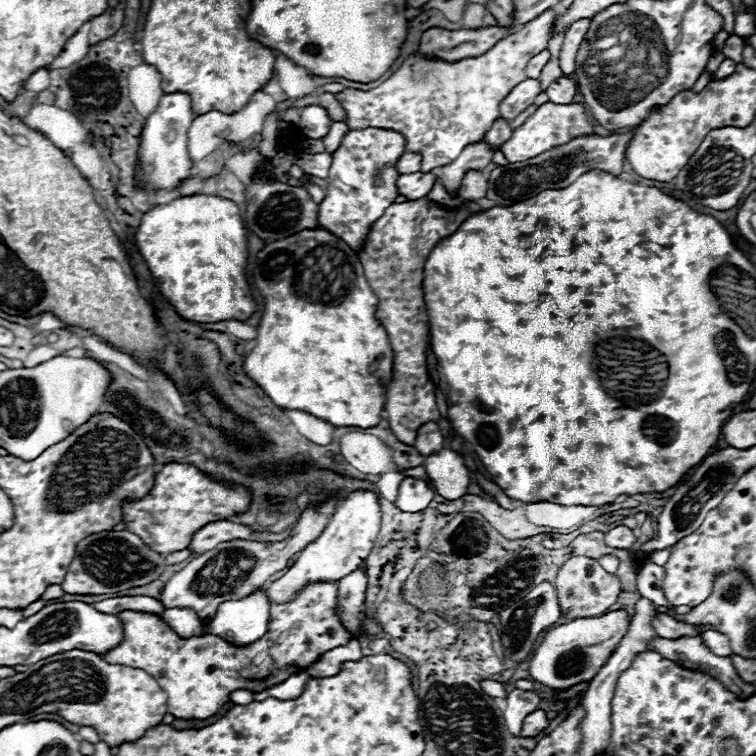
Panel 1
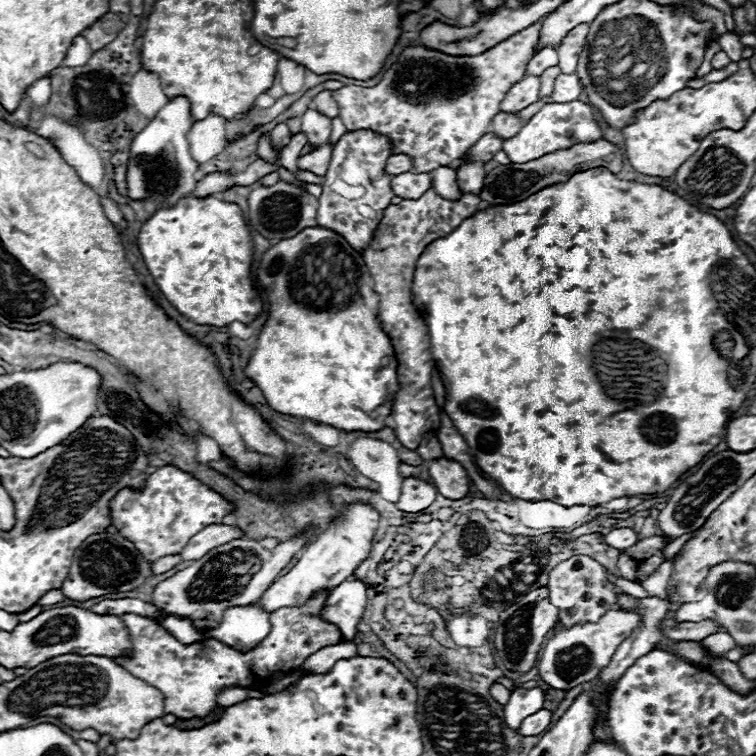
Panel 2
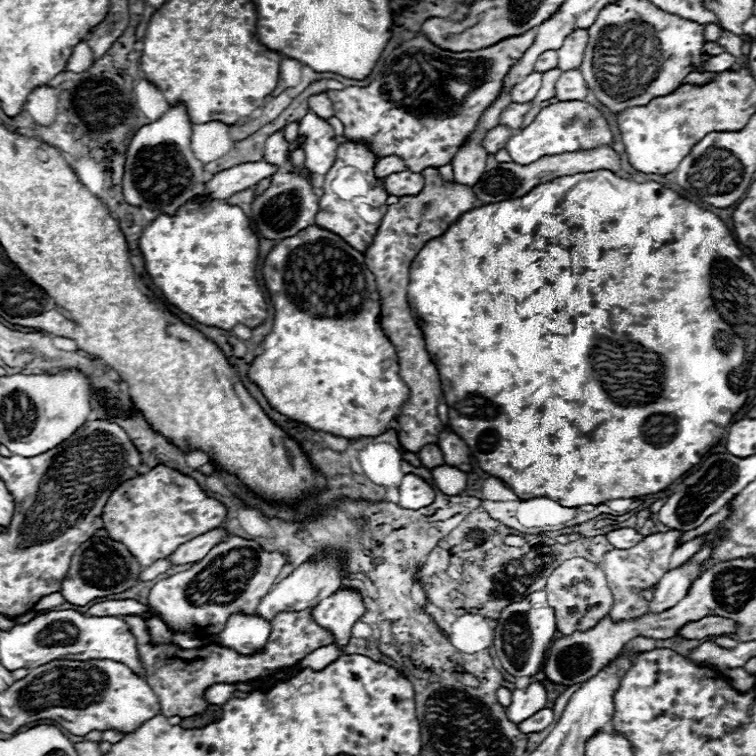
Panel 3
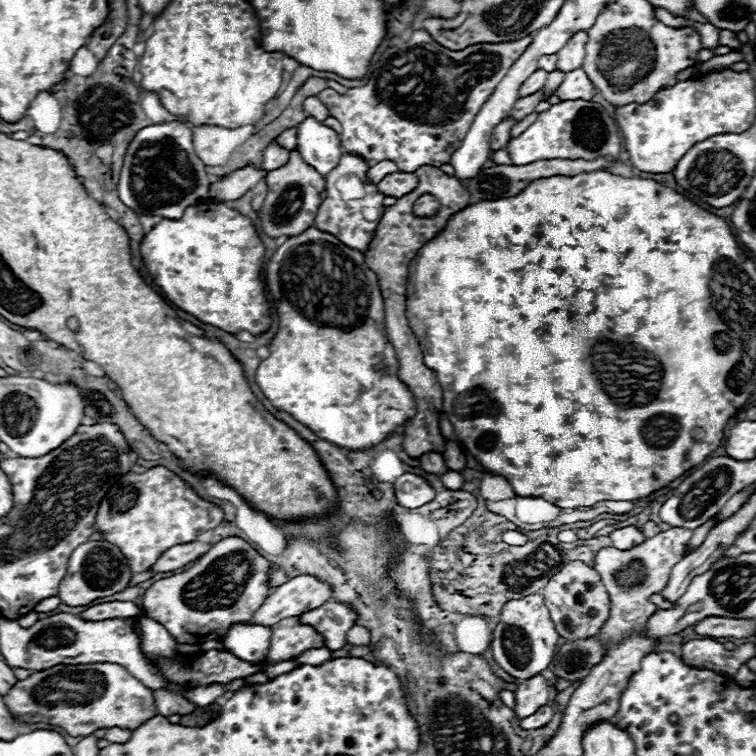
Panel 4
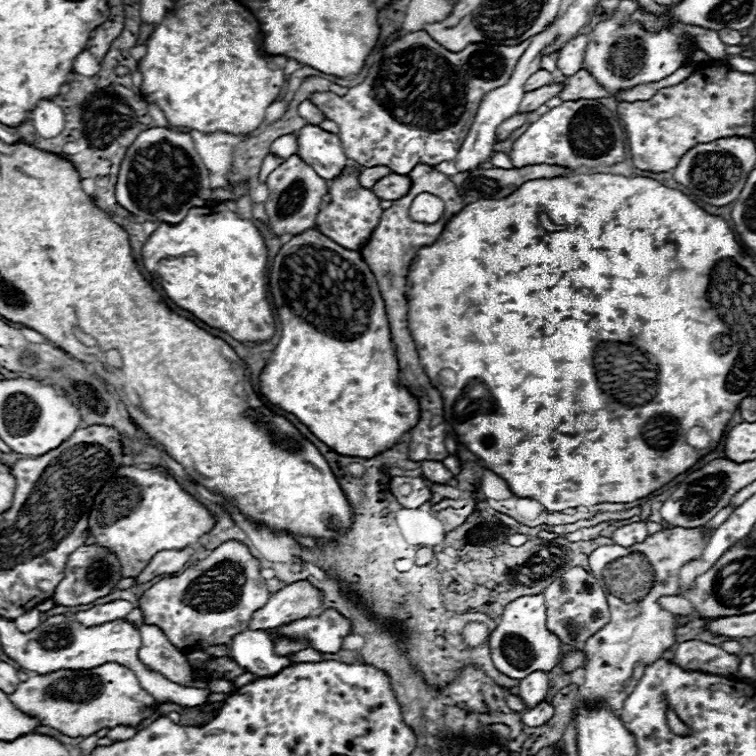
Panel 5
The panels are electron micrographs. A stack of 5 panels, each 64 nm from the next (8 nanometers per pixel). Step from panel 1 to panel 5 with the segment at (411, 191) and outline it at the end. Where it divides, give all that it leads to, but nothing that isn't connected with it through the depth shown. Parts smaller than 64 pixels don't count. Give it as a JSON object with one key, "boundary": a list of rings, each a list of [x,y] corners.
{"boundary":[[[388,174],[384,178],[380,178],[372,190],[378,198],[382,200],[398,200],[402,198],[408,190],[412,188],[412,180],[410,176],[402,176],[402,174]]]}

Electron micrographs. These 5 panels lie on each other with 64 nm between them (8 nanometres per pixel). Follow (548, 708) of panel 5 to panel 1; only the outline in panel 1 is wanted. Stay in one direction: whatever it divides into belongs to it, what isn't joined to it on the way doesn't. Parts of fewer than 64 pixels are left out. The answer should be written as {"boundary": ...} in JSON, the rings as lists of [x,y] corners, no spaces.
{"boundary":[[[536,710],[536,712],[532,712],[532,714],[524,720],[524,726],[522,726],[520,736],[522,736],[522,738],[532,738],[532,736],[538,736],[544,728],[548,728],[546,712],[544,712],[544,710]]]}

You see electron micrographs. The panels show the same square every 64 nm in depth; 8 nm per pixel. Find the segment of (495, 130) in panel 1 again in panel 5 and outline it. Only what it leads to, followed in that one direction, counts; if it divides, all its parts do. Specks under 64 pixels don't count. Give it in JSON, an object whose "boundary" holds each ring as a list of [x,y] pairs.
{"boundary":[[[554,84],[554,86],[542,86],[538,90],[532,90],[532,92],[526,92],[520,106],[518,106],[518,112],[532,112],[536,110],[538,106],[542,106],[548,98],[556,96],[560,90],[564,88],[564,84]]]}

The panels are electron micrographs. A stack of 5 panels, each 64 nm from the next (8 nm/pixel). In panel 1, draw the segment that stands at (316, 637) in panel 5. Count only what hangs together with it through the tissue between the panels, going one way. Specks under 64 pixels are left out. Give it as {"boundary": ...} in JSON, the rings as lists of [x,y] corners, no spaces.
{"boundary":[[[360,566],[352,574],[348,574],[348,578],[340,580],[340,588],[338,588],[338,612],[340,612],[342,624],[352,634],[358,628],[358,612],[360,612],[360,608],[364,604],[366,582],[368,582],[368,578],[366,578],[366,572],[364,572],[364,566]]]}

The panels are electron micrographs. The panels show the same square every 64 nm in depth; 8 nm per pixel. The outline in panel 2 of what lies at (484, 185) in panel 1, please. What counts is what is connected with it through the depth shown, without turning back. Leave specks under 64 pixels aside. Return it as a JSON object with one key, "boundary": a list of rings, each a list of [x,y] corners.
{"boundary":[[[480,162],[476,164],[462,164],[458,168],[458,188],[464,194],[480,194],[480,190],[484,188],[484,166]]]}

